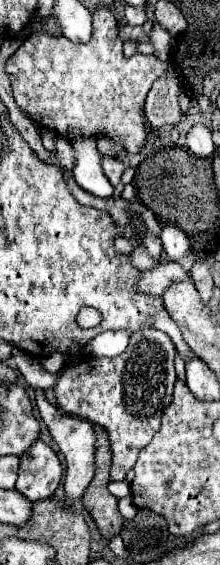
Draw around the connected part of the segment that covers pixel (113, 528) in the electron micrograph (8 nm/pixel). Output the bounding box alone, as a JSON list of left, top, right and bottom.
[83,424,123,540]

